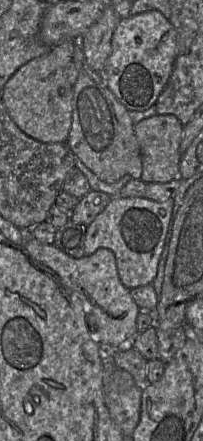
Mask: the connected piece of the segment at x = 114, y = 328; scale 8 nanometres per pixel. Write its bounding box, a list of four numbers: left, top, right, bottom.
[24,237,140,348]

